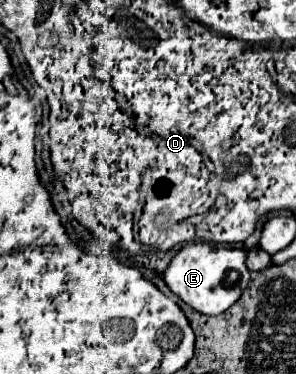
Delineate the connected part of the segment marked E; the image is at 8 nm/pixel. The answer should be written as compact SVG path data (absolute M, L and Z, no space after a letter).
M187 243L169 263L163 279L169 289L195 311L203 315L221 315L241 297L243 289L249 285L249 269L245 263L245 249L229 249L213 243Z

